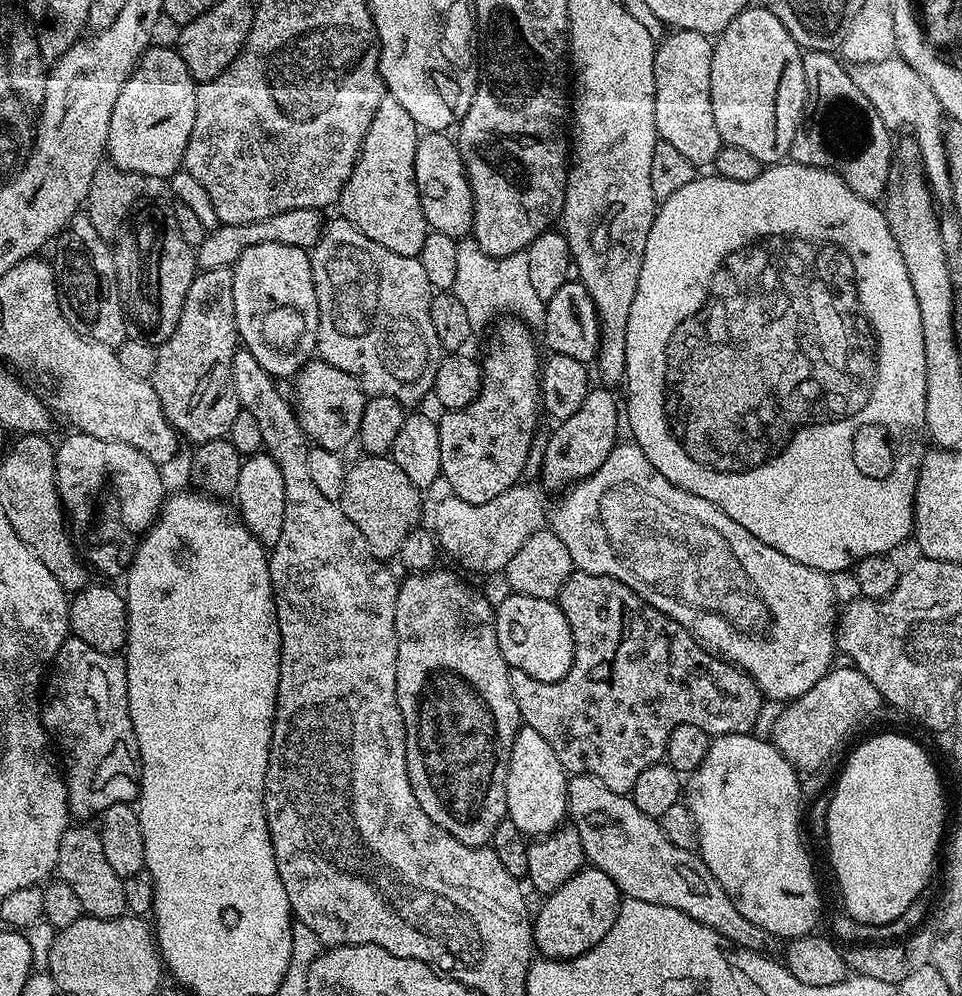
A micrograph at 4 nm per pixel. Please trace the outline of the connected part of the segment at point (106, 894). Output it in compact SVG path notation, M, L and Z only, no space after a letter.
M69 826L66 834L62 834L55 875L62 882L66 882L66 886L70 886L74 894L78 894L78 902L82 902L87 915L113 920L126 912L124 881L121 876L114 874L106 854L102 851L99 831L95 827L88 827L92 826Z

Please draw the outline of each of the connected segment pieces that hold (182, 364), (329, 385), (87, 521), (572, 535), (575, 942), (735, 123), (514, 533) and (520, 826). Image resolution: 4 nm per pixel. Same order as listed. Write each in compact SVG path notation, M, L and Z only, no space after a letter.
M219 268L218 270L200 270L197 271L194 282L190 282L190 290L186 290L186 302L182 306L182 314L178 318L178 326L174 326L174 334L170 334L170 338L166 338L158 345L156 349L156 365L150 377L152 381L152 389L158 394L162 410L166 414L166 418L172 423L172 427L176 429L181 437L184 436L189 440L192 446L205 444L211 440L219 440L227 437L230 425L233 424L234 418L238 418L238 414L242 411L238 402L238 394L234 390L234 382L232 381L232 363L234 362L234 354L238 351L238 333L236 331L236 315L234 314L234 278L232 277L232 268Z
M312 358L300 366L296 376L296 400L294 396L296 421L315 447L343 453L344 447L360 435L366 393L346 370L338 370L338 366L330 366L325 360Z
M78 431L71 435L55 445L56 489L61 505L71 531L81 545L88 547L87 563L104 576L121 575L138 538L156 523L164 507L166 491L161 469L126 442L94 438Z
M635 442L617 443L606 458L606 462L602 462L602 466L594 470L594 474L590 474L584 480L576 481L563 493L563 496L564 501L552 512L550 528L558 534L558 538L562 538L562 542L566 542L566 550L570 550L572 567L575 571L609 576L630 586L630 590L637 592L647 604L657 608L664 616L678 621L691 636L699 640L706 651L741 668L769 701L787 702L798 699L802 694L806 694L806 690L814 687L833 667L832 652L834 653L836 648L838 620L838 608L835 608L836 592L832 589L833 577L827 572L819 572L816 568L802 566L802 562L794 562L794 558L786 558L782 550L774 550L774 546L766 546L766 542L754 538L754 534L750 534L746 526L738 526L738 522L734 522L730 514L714 506L714 502L706 502L706 498L698 498L698 494L690 494L674 486L670 478L662 478L662 474L654 470L650 458L642 454L642 450Z
M591 866L580 869L570 882L543 897L544 905L532 920L532 942L535 951L545 960L573 960L585 956L614 926L622 897L618 886L602 870Z
M763 6L743 8L720 31L720 35L715 37L712 46L712 57L710 58L710 102L714 110L714 126L718 126L718 134L724 144L739 146L740 149L746 150L752 157L758 158L761 166L771 166L789 159L792 143L794 142L794 134L800 128L804 118L804 106L808 102L808 79L806 78L806 70L804 69L804 52L800 45L794 42L794 38L786 30L786 26L782 26L782 22L778 22L778 18L774 18L774 14L770 14L768 8Z
M517 482L510 490L498 494L498 498L490 498L490 502L481 504L462 502L462 498L451 494L445 495L445 500L438 501L431 527L443 555L445 552L450 559L457 560L465 568L465 573L503 572L510 558L518 554L518 546L522 546L524 539L545 527L545 493L539 487L531 488L524 483L528 482Z
M521 727L514 738L514 746L510 750L510 762L506 774L506 806L507 819L514 822L517 830L528 838L539 838L555 832L565 823L568 814L568 776L562 762L558 762L558 754L550 750L546 738L542 734Z

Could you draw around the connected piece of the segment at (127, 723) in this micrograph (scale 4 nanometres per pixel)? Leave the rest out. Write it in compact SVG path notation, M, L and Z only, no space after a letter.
M69 635L68 639L62 642L62 646L58 650L54 667L51 669L50 675L46 680L46 687L42 692L42 703L40 705L40 717L44 723L44 730L49 737L58 745L62 751L68 755L68 768L66 764L66 779L68 781L68 811L73 817L76 816L77 821L88 822L91 818L99 817L100 813L105 812L110 806L115 804L132 804L139 801L140 798L140 751L138 750L138 742L134 734L134 726L130 718L130 706L128 705L128 687L126 686L126 666L123 659L119 655L103 652L102 650L94 650L94 646L86 646L86 642L82 642L82 638Z

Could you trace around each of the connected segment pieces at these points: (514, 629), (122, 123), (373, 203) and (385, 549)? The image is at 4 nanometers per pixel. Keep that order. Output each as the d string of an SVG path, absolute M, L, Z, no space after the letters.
M513 594L495 605L496 633L502 658L509 669L530 674L538 682L558 682L570 670L574 658L574 638L566 614L556 600Z
M175 47L147 48L114 103L107 159L122 170L138 172L145 178L170 178L181 171L190 130L194 130L197 87Z
M385 94L382 102L378 102L378 110L374 110L374 120L370 122L370 130L366 130L360 157L357 158L338 201L339 215L352 223L359 232L366 234L370 242L378 242L378 246L386 246L386 250L394 250L394 254L403 256L419 256L422 242L430 231L422 214L422 202L418 198L418 186L414 178L414 150L417 139L418 129L414 118L410 118L410 114L393 96Z
M364 454L361 457L356 465L351 465L348 468L346 482L338 503L346 514L346 518L350 518L350 522L354 522L354 526L358 526L362 538L371 548L373 554L379 560L388 562L391 561L391 556L393 559L399 553L406 534L421 523L420 496L422 496L422 492L421 489L414 486L414 482L410 482L410 478L406 478L406 474L402 474L402 470L398 470L391 455L370 456Z

